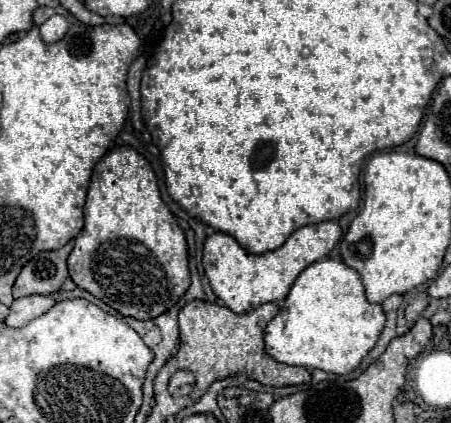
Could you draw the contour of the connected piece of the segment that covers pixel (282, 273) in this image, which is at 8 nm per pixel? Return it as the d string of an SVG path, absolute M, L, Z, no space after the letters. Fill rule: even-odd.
M337 222L307 224L293 232L283 246L265 254L251 254L237 244L229 234L215 232L203 244L203 270L211 284L211 290L225 306L237 314L251 312L265 302L281 302L289 294L295 278L313 262L327 256L337 240L341 238L341 228Z

